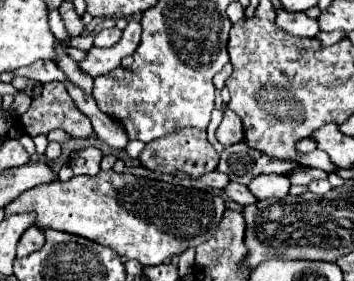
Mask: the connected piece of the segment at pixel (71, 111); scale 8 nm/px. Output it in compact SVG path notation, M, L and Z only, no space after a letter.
M61 82L43 84L41 94L31 100L29 110L17 118L17 124L21 124L21 130L31 138L49 134L55 128L61 128L75 138L93 136L91 120L75 106Z

